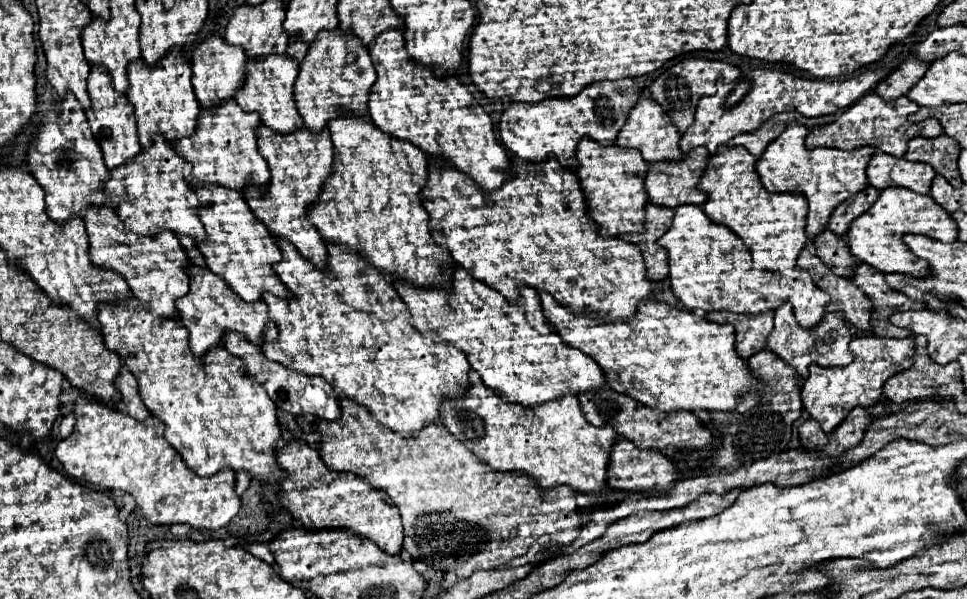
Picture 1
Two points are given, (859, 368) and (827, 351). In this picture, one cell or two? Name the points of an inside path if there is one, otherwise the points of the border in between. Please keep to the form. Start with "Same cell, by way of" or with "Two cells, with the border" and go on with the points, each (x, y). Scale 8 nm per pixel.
Two cells, with the border (804, 383), (804, 380), (808, 378), (809, 368), (813, 364), (828, 368), (837, 366), (847, 367), (852, 363), (853, 355), (849, 344), (854, 335)

